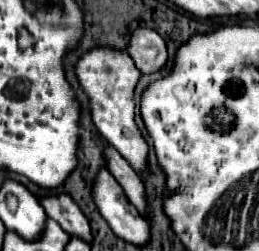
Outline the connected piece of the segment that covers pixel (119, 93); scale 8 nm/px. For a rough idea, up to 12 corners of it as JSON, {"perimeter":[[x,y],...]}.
{"perimeter":[[94,48],[76,64],[102,136],[136,172],[148,140],[134,120],[138,68]]}

